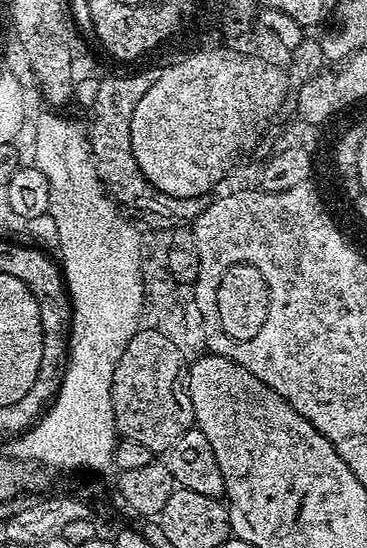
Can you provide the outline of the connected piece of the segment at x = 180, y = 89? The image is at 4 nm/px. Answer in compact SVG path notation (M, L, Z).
M204 53L204 57L192 57L192 61L184 61L184 65L176 65L176 69L172 72L162 72L159 76L158 83L150 87L150 91L143 95L139 100L138 105L134 108L134 117L132 125L132 145L133 155L138 161L138 167L141 168L142 174L158 189L160 192L165 192L166 195L176 197L190 197L198 196L203 193L211 194L212 188L223 179L224 173L228 173L232 169L232 164L239 159L243 153L248 153L255 150L260 145L256 139L256 133L260 133L260 129L265 132L267 129L262 124L264 117L269 117L272 109L277 109L279 106L280 93L285 93L289 90L283 87L281 82L280 72L271 69L268 65L261 63L261 61L234 59L227 57L224 53Z

